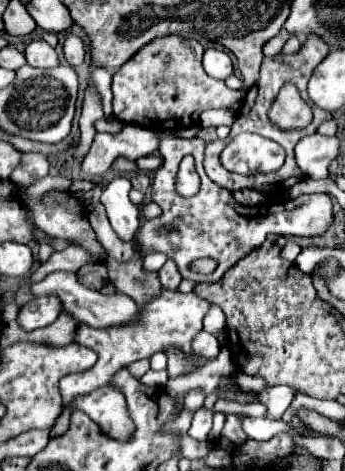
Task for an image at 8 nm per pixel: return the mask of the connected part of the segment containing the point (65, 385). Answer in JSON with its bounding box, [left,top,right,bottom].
[60,290,208,412]

